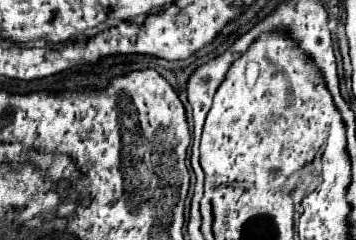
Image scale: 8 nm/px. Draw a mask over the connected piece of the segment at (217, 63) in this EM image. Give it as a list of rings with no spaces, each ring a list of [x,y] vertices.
[[[232,47],[226,49],[222,55],[214,57],[212,61],[208,61],[206,65],[198,67],[186,85],[186,93],[188,93],[188,101],[192,105],[194,111],[194,141],[192,141],[192,169],[196,173],[196,191],[192,201],[196,201],[196,193],[200,193],[200,165],[198,165],[198,141],[200,141],[200,129],[204,125],[204,119],[210,111],[212,105],[212,97],[214,91],[218,89],[218,85],[222,83],[228,67],[232,65],[232,61],[240,57],[240,53],[232,53]]]

